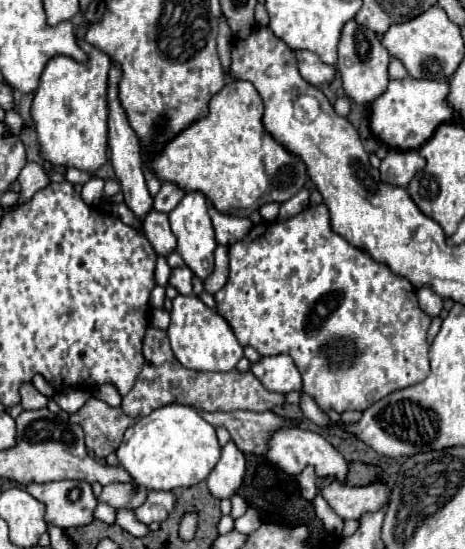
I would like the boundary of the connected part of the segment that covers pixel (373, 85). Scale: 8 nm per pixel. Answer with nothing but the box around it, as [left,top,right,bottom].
[337,21,391,105]

